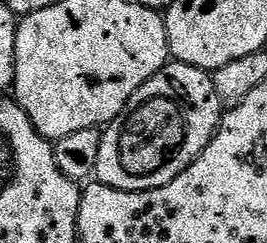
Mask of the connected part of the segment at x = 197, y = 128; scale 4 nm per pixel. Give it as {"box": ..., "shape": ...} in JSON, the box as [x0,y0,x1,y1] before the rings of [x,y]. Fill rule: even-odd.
{"box":[95,61,222,190],"shape":[[[169,61],[130,96],[124,111],[101,133],[95,181],[119,190],[153,190],[170,184],[208,147],[220,127],[221,117],[222,107],[218,92],[214,92],[211,73],[185,62]]]}

